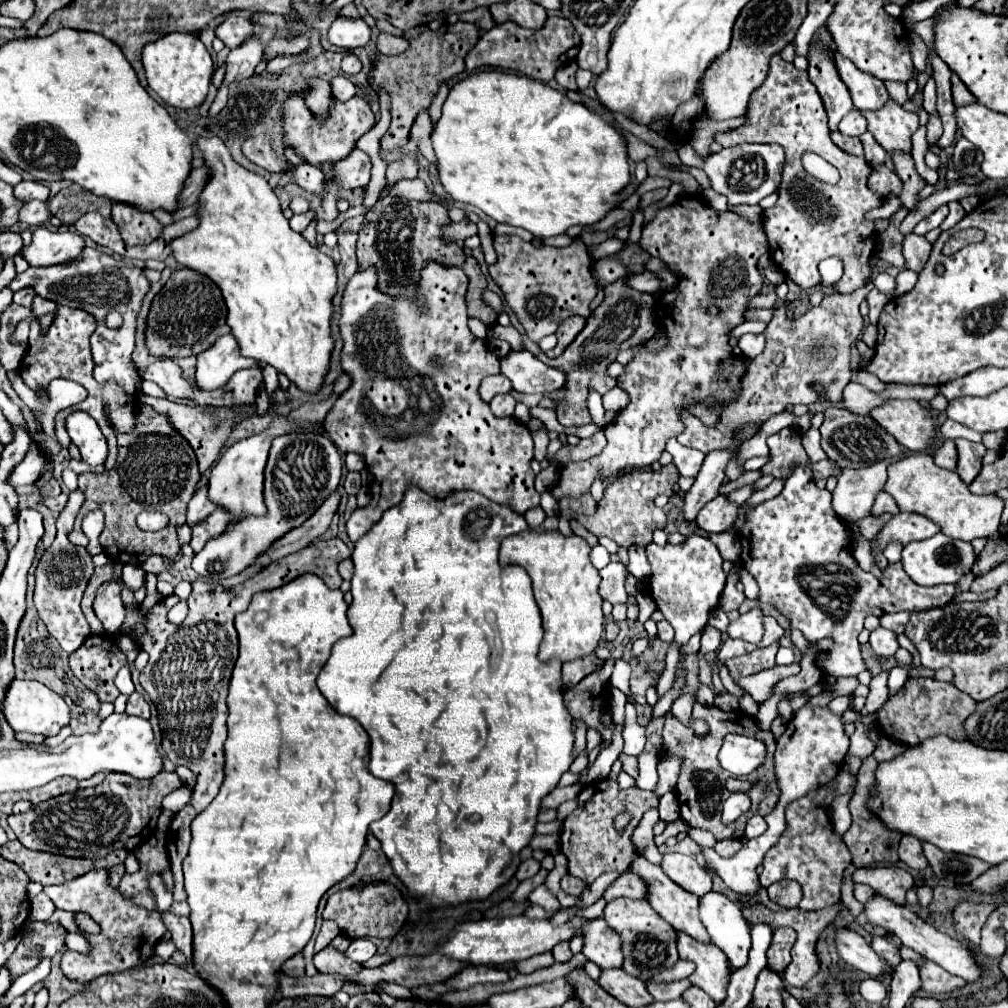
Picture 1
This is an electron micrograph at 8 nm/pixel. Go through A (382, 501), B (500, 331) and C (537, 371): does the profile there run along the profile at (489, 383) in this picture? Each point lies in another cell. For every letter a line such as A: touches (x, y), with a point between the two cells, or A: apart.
A: touches (480, 384)
B: apart
C: touches (507, 378)

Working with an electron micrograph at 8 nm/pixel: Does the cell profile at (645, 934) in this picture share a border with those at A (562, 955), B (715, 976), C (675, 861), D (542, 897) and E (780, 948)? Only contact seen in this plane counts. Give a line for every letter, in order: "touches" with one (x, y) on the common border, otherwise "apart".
A: apart
B: touches (677, 946)
C: apart
D: apart
E: apart

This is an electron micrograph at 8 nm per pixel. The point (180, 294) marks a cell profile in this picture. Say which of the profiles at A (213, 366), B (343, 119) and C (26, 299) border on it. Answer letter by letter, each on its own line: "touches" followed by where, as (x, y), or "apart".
A: touches (213, 343)
B: apart
C: apart

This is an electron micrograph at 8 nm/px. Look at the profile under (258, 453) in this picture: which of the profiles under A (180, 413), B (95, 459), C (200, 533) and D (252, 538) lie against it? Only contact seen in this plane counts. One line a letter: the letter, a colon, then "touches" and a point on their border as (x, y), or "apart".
A: touches (218, 456)
B: apart
C: touches (226, 511)
D: touches (263, 478)

